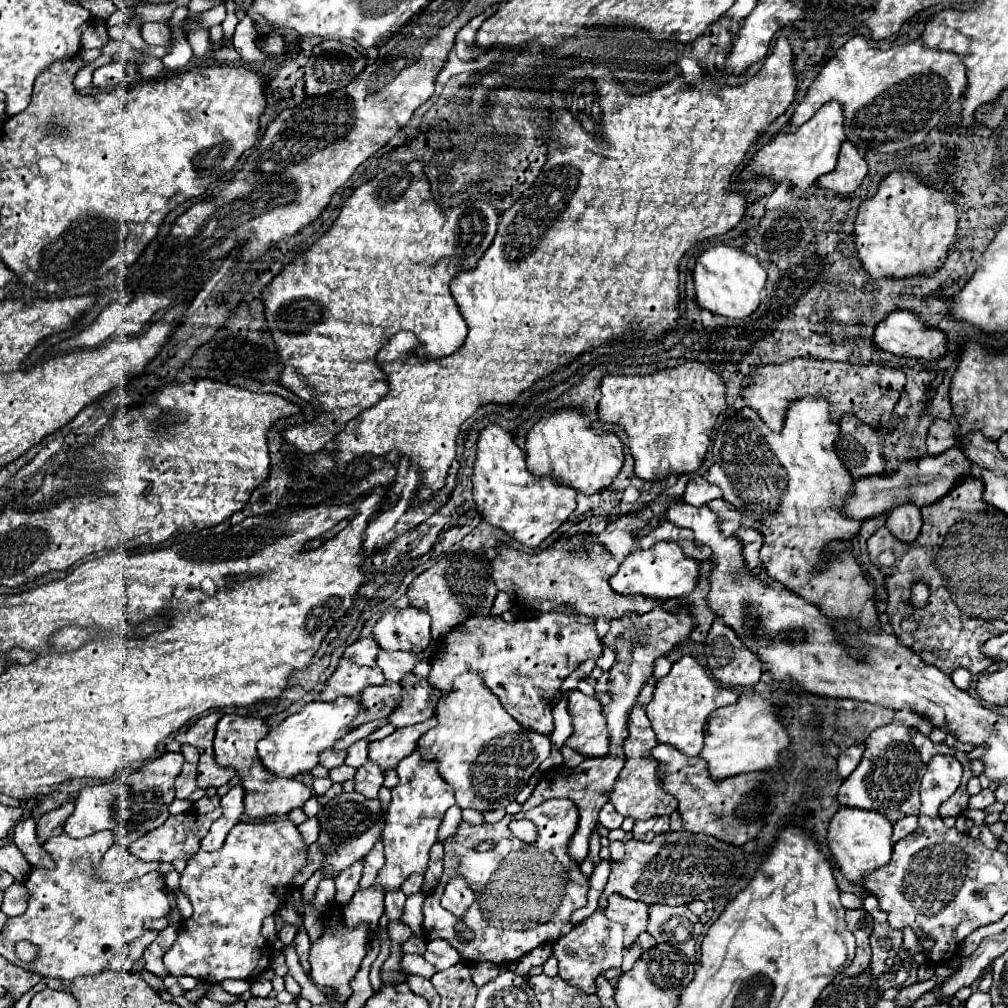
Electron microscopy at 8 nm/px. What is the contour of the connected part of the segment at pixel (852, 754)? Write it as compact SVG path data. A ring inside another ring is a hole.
M851 745L851 747L847 747L847 749L839 755L839 759L837 759L837 771L839 771L839 775L841 775L843 779L859 765L861 755L863 755L863 745Z

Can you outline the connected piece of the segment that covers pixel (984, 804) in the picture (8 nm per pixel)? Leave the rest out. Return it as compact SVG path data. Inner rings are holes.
M981 789L977 795L971 795L969 809L987 809L995 803L995 793L991 789Z

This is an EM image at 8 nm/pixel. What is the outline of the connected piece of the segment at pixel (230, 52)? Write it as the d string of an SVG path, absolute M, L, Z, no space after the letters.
M223 46L223 49L217 49L214 53L214 59L218 62L231 61L237 63L241 61L241 55L231 46Z

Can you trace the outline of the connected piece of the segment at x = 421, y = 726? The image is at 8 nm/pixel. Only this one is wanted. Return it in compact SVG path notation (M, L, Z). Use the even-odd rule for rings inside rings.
M431 717L427 721L395 729L385 739L369 743L369 759L377 761L383 767L383 771L395 769L397 763L417 747L419 737L435 725L437 725L437 717Z

